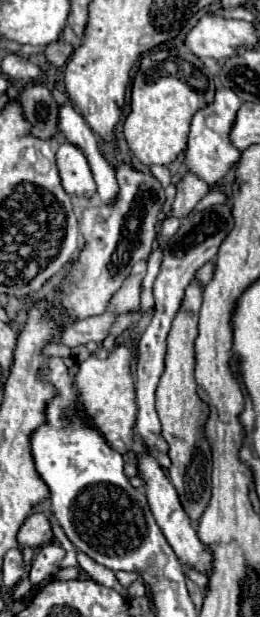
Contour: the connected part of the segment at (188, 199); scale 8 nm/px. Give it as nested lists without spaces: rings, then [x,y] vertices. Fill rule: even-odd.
[[[187,174],[179,184],[177,184],[177,196],[175,196],[175,202],[173,202],[173,208],[171,208],[171,218],[187,218],[197,202],[209,192],[209,186],[199,180],[197,176],[193,174]]]

